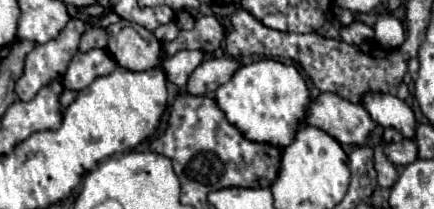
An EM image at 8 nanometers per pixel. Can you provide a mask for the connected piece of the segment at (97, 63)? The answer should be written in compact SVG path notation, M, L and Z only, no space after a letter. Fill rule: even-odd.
M90 50L86 54L78 52L62 78L62 86L66 90L82 90L92 84L94 78L110 74L114 68L116 62L106 50Z

